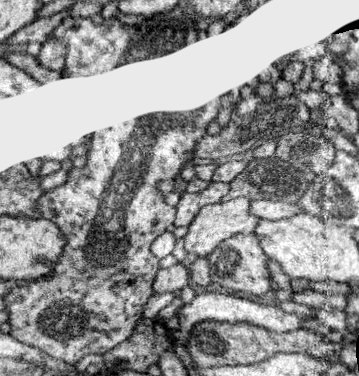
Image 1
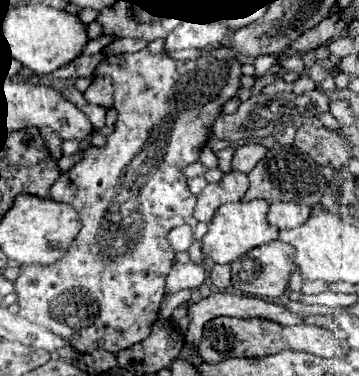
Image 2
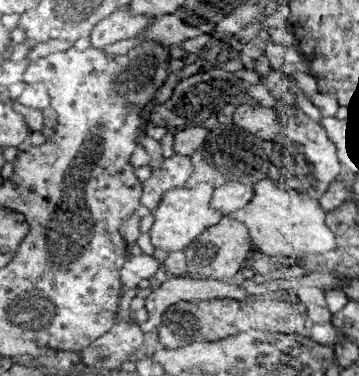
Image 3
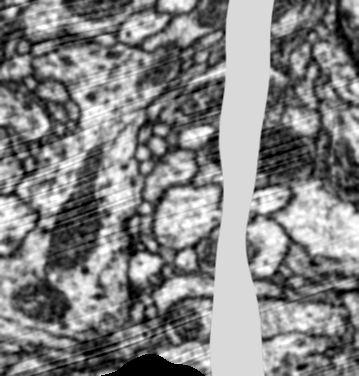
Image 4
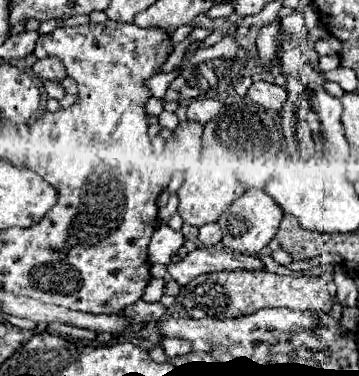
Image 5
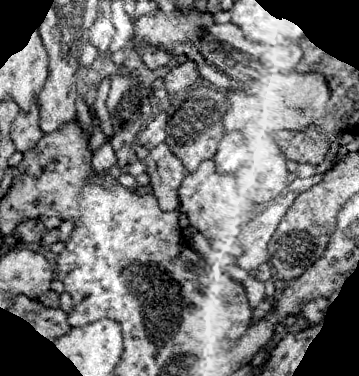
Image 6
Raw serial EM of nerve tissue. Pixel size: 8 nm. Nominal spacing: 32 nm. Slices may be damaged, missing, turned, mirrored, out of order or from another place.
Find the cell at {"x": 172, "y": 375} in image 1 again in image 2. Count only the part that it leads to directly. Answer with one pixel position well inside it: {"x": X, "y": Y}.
{"x": 184, "y": 375}

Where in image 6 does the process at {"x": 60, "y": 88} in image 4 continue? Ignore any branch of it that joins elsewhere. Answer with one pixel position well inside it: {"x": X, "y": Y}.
{"x": 32, "y": 230}

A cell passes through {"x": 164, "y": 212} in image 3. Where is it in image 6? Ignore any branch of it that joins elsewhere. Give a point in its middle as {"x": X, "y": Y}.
{"x": 208, "y": 201}

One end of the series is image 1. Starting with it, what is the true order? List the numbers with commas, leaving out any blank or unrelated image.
1, 2, 3, 4, 5, 6

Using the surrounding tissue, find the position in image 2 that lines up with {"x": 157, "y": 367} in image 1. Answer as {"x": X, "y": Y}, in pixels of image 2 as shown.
{"x": 169, "y": 368}

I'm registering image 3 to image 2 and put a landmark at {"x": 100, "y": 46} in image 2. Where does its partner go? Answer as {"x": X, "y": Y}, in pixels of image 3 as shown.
{"x": 29, "y": 47}

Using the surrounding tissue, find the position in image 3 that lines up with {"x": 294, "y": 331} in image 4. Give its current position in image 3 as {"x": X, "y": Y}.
{"x": 252, "y": 330}

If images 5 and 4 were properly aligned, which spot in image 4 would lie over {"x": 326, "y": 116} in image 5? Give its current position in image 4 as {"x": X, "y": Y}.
{"x": 357, "y": 141}

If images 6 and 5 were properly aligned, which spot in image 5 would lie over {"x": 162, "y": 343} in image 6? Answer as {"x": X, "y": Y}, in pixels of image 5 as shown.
{"x": 68, "y": 247}

